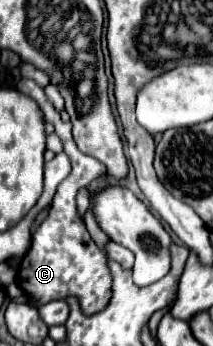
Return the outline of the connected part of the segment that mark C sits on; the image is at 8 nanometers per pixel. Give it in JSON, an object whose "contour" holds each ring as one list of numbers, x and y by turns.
{"contour":[[21,79,17,89,31,97,33,101,37,101,41,105,41,111,45,113,47,121,51,121,55,125,55,133,61,137,63,141,63,151,69,155,71,159,71,173,67,175,67,179,63,179,57,187,57,195,53,199,53,207,49,211,49,217,39,225,39,229,33,233,31,239,31,247,23,257,23,263,17,267,17,285,23,289,23,293,29,297,29,305,31,307,41,307,49,301,55,299,67,299,67,297,77,297,81,303,83,313,97,313,101,311,107,303,109,303,109,285,111,285,111,277,109,277,109,269,107,269,107,261,101,249,97,249,97,245,93,243,91,235,85,229,83,219,77,213,77,203,75,203,75,195,77,189,91,185,99,173,105,171,105,167,81,153,71,137,71,125,63,123,59,113,49,105,43,89,31,81,31,79]]}

